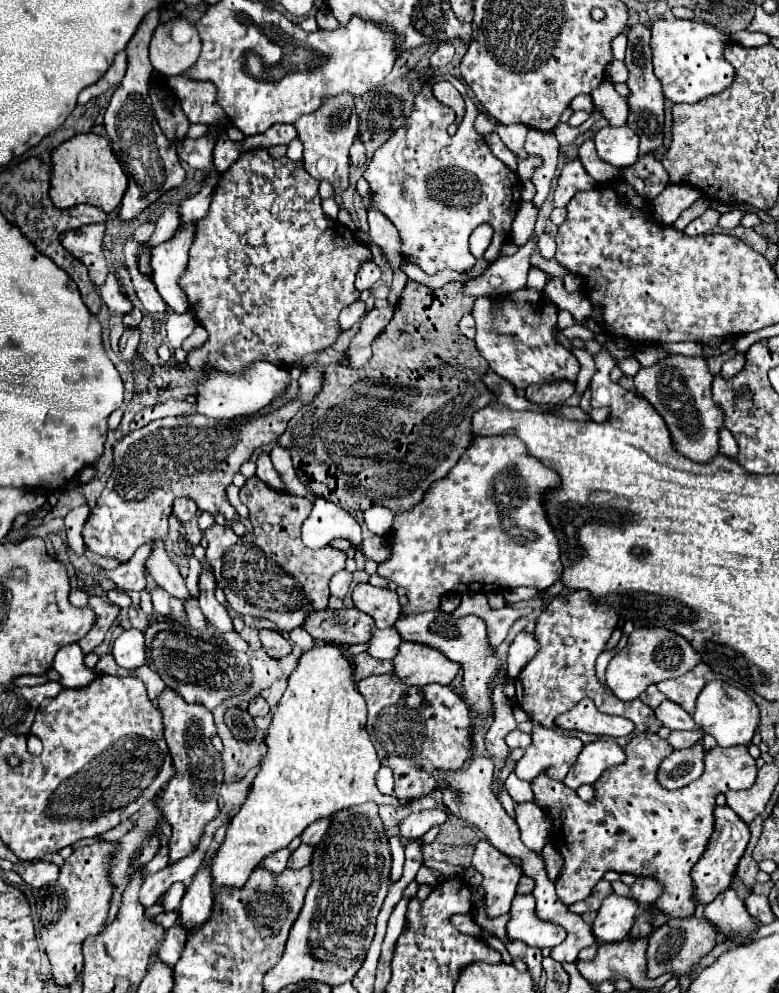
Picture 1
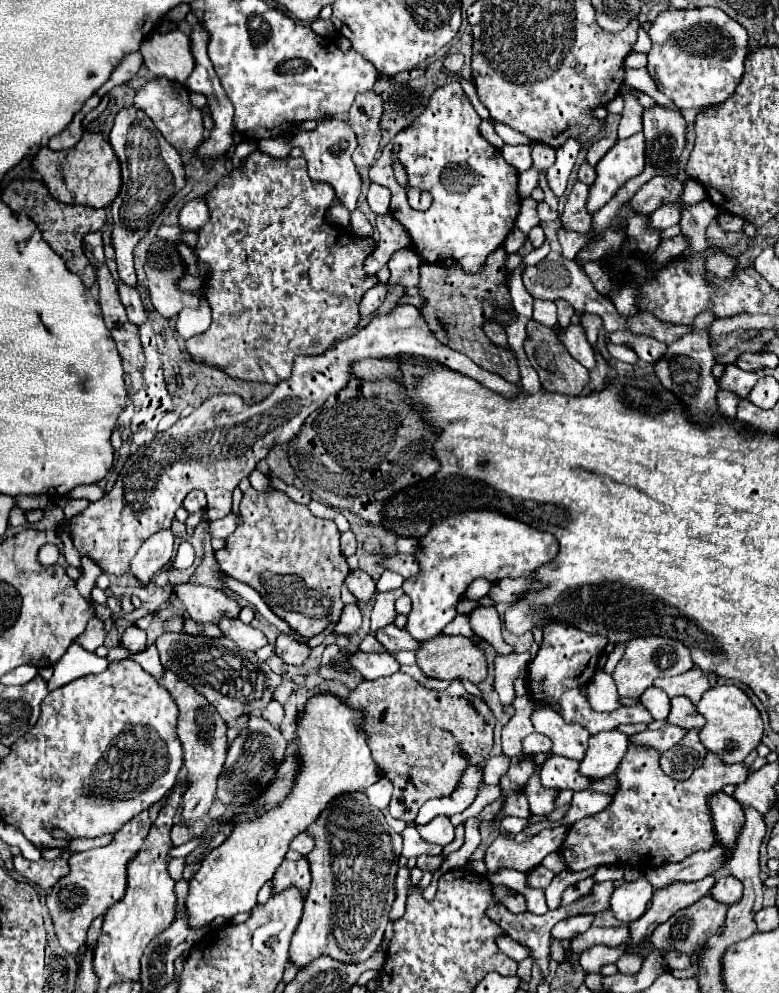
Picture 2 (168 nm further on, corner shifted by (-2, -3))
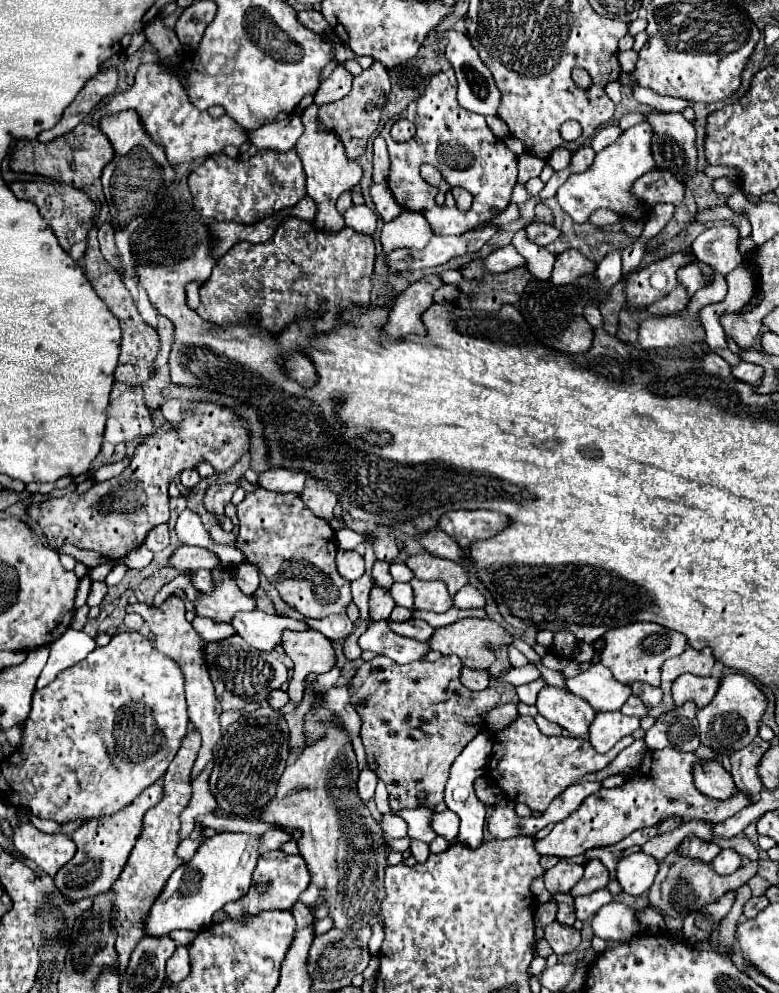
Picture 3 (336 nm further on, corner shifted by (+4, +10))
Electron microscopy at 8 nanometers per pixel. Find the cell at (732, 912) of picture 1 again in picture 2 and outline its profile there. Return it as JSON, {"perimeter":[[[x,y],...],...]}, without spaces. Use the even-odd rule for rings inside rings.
{"perimeter":[[[731,876],[719,878],[719,880],[715,882],[715,888],[711,890],[711,896],[713,896],[717,902],[727,904],[727,906],[737,904],[739,898],[741,898],[741,894],[743,894],[743,884],[737,882],[737,880],[731,878]]]}

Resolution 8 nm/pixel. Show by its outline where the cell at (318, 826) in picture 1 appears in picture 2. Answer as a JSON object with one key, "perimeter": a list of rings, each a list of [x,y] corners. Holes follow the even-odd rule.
{"perimeter":[[[301,832],[301,834],[291,842],[291,850],[297,850],[297,852],[303,854],[303,856],[307,856],[307,854],[313,850],[313,846],[315,846],[315,840],[313,840],[313,836],[309,836],[307,832]]]}

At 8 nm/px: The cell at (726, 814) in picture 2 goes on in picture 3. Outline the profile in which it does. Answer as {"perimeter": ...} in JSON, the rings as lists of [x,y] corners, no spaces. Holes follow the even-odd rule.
{"perimeter":[[[701,759],[699,763],[695,763],[693,779],[695,779],[695,787],[713,799],[731,797],[735,789],[731,773],[725,771],[717,759]]]}

